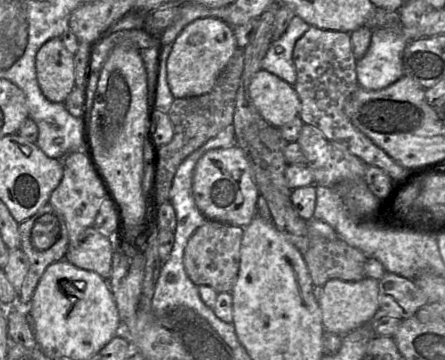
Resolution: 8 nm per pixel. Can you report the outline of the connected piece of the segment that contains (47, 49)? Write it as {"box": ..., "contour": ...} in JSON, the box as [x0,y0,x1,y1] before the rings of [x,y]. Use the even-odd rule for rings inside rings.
{"box":[35,37,75,103],"contour":[[[61,37],[46,41],[38,50],[35,59],[36,77],[43,95],[51,102],[64,103],[75,86],[74,54],[64,46]]]}

